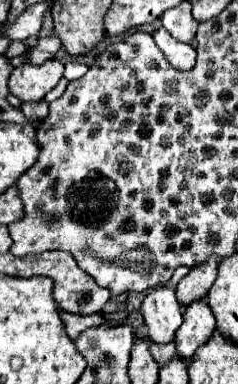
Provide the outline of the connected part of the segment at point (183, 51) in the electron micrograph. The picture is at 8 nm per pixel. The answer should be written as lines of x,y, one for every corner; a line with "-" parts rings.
165,27
157,29
153,33
153,39
155,39
157,47
165,53
165,57
169,59
169,63
175,69
181,69
181,71
193,69
193,65
195,65
195,49
193,49
193,45
173,39

